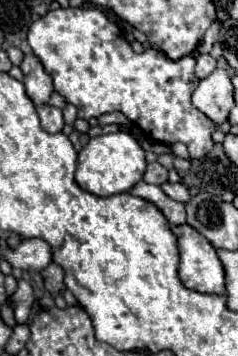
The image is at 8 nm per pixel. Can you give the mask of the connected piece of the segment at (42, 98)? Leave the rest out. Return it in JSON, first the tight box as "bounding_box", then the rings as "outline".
{"bounding_box":[21,54,53,106],"outline":[[[27,54],[23,58],[21,70],[25,76],[23,84],[27,90],[27,96],[33,100],[35,106],[45,104],[53,92],[53,82],[51,82],[51,76],[45,72],[43,64],[39,62],[39,58],[35,54]]]}

